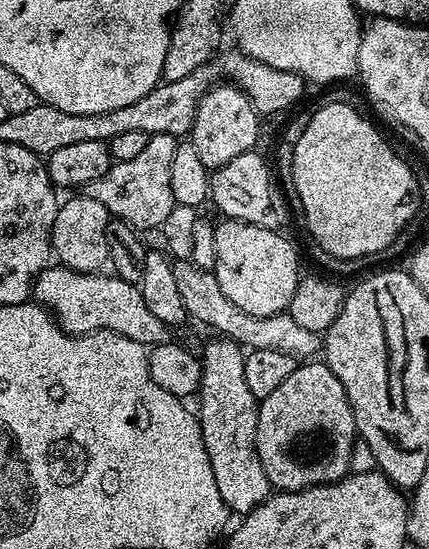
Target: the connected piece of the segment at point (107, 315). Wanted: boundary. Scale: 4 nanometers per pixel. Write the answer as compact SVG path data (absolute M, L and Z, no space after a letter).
M52 264L38 275L32 293L35 301L56 319L57 326L67 334L93 334L96 330L109 330L146 348L169 341L170 327L150 313L146 300L142 300L139 285L106 273L84 273Z

